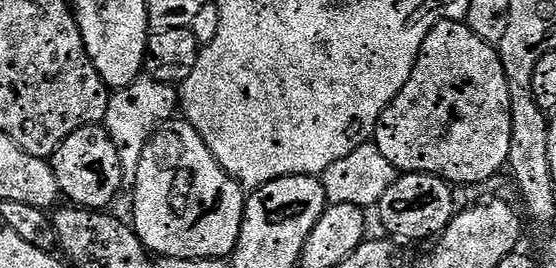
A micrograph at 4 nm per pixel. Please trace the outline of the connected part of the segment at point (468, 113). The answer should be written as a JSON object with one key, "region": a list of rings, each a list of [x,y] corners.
{"region":[[[440,20],[427,34],[427,38],[421,47],[421,52],[417,55],[411,78],[377,120],[373,143],[379,152],[383,154],[383,158],[396,171],[403,174],[406,172],[417,172],[427,173],[431,176],[440,176],[442,180],[453,186],[458,186],[457,184],[481,184],[484,180],[491,179],[500,168],[502,171],[508,165],[509,155],[511,154],[511,97],[509,97],[509,83],[501,65],[498,49],[477,37],[464,22]]]}

